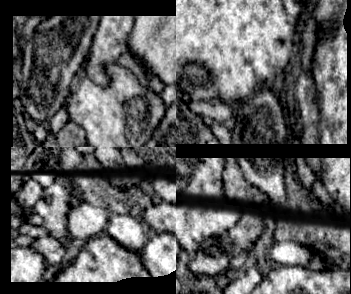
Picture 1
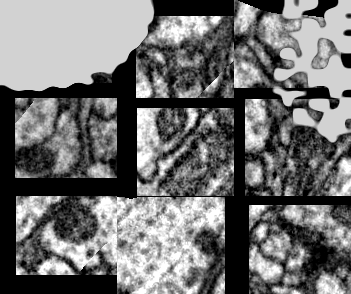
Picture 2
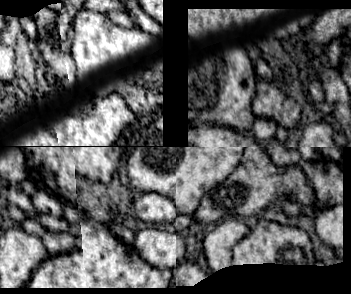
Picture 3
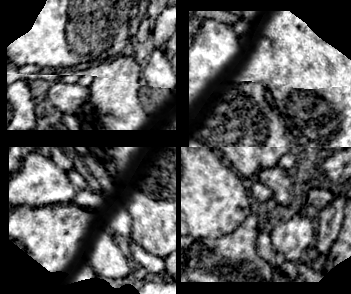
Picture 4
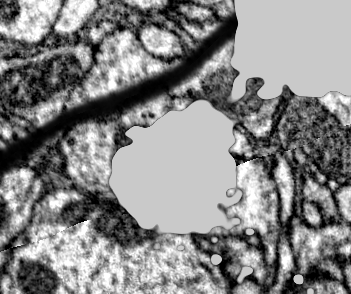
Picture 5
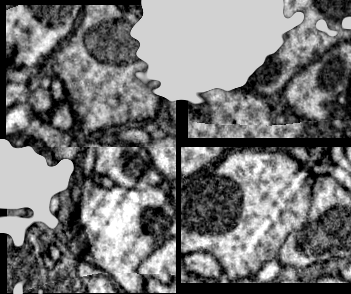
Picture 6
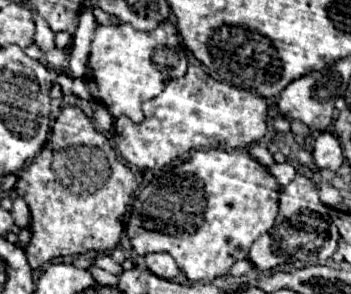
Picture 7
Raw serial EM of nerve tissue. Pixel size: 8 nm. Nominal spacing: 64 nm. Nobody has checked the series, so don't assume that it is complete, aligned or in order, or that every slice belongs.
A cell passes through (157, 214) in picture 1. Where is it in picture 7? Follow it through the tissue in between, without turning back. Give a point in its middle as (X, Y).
(163, 265)

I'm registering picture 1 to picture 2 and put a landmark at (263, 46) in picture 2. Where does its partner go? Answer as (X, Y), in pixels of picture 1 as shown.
(139, 51)

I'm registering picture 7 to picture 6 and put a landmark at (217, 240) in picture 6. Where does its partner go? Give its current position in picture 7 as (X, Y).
(180, 240)

